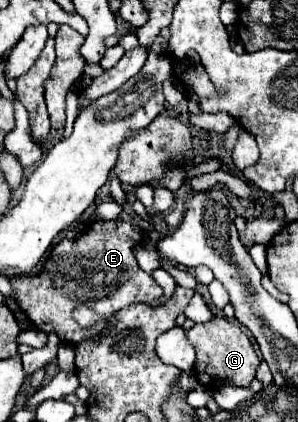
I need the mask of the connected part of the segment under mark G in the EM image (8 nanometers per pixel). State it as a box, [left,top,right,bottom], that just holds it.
[186,318,260,388]

